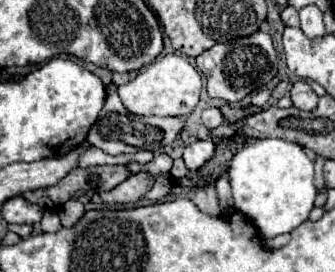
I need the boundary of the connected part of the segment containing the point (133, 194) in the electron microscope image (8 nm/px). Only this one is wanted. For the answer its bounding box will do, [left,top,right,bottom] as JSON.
[101,172,151,204]

